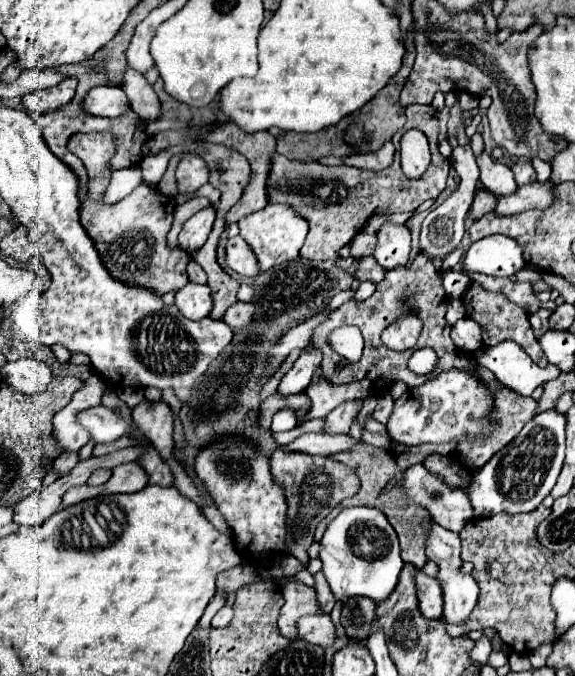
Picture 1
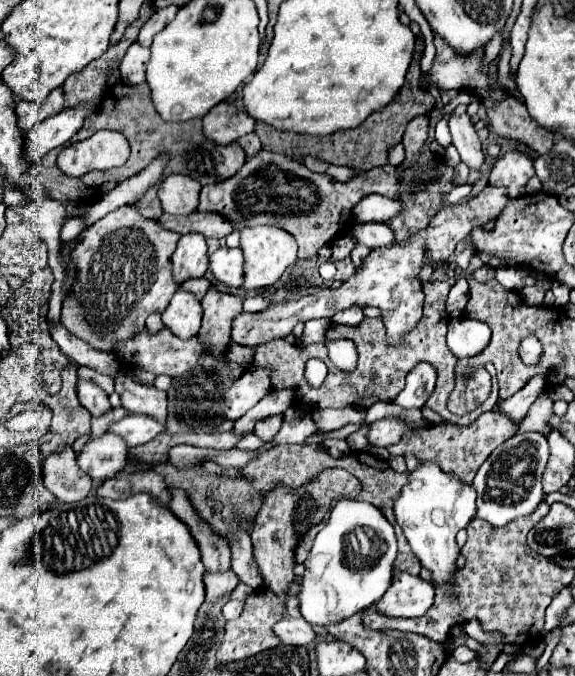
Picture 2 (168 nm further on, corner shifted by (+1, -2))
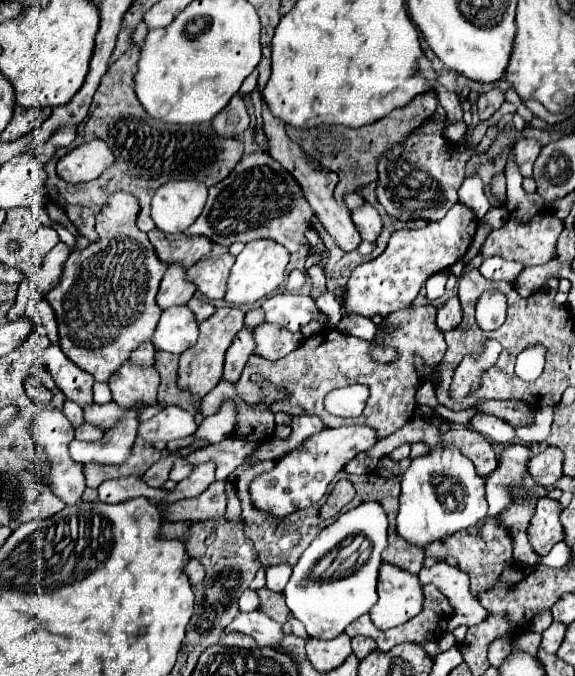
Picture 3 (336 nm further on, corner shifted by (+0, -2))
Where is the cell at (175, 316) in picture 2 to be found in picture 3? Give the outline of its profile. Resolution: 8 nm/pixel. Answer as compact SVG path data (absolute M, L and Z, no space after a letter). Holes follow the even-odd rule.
M186 305L170 307L162 313L152 343L160 351L184 353L198 341L198 319Z

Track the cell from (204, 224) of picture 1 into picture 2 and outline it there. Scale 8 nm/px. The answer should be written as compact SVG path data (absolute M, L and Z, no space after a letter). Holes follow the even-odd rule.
M183 235L173 253L173 279L185 283L187 279L203 277L207 273L207 245L203 235Z

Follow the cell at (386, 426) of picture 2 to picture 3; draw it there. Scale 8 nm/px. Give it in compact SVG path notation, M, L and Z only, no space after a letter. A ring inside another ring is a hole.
M346 425L336 429L324 429L312 437L308 437L298 449L280 457L276 467L260 477L256 477L250 485L252 501L258 509L270 511L274 517L286 517L296 509L310 507L324 493L334 475L344 469L344 465L356 457L360 451L368 451L378 441L376 429L368 425Z

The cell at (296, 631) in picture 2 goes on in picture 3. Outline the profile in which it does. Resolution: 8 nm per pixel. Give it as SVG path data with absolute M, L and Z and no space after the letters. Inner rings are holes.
M252 611L248 615L236 615L236 619L228 625L226 633L228 631L252 635L258 641L258 647L280 647L284 641L282 627L258 611Z

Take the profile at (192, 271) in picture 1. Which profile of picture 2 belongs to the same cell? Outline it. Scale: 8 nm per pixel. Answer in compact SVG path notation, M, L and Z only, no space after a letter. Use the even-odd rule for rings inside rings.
M201 277L201 279L189 279L189 281L185 281L181 285L181 289L193 293L197 299L203 299L205 293L207 293L207 289L209 289L209 281L205 277Z

